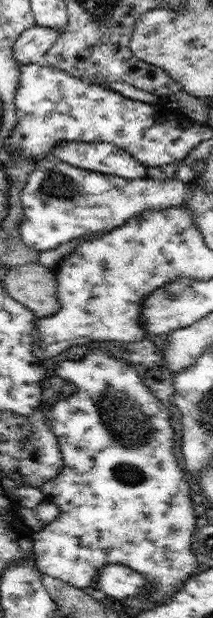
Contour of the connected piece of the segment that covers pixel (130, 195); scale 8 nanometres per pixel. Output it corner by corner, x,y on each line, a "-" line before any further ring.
56,159
36,161
36,167
28,176
28,182
20,199
25,216
19,225
19,234
22,243
36,249
39,253
58,248
62,244
84,237
90,233
112,231
124,225
130,218
139,215
145,209
161,209
183,206
192,197
192,193
186,193
186,183
178,179
166,179
158,181
148,177
142,179
124,179
117,176
106,176
99,172
85,170

